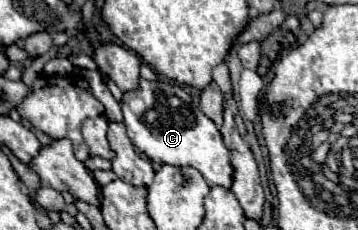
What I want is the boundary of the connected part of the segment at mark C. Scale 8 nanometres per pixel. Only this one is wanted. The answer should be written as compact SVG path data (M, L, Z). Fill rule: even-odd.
M138 79L136 89L124 91L120 107L130 141L150 161L160 165L170 163L180 167L194 167L210 185L220 185L226 189L232 185L230 153L222 143L218 127L198 107L192 105L190 95L180 85L170 85L170 81L162 79Z

